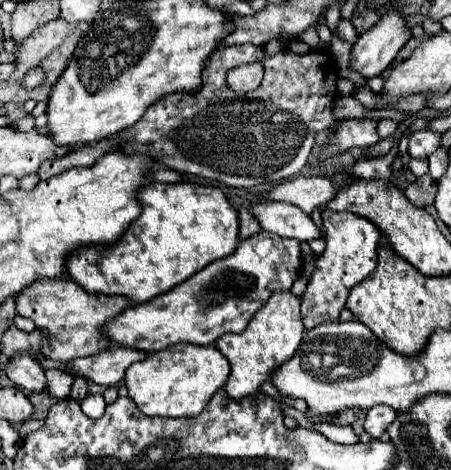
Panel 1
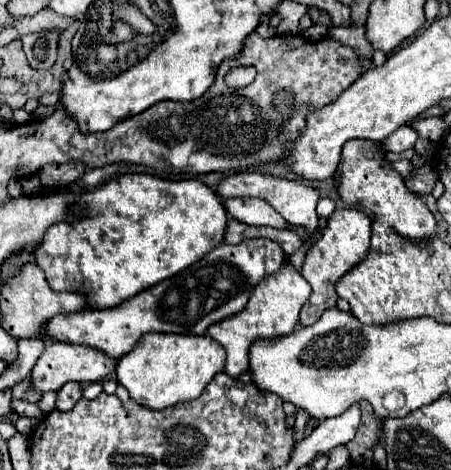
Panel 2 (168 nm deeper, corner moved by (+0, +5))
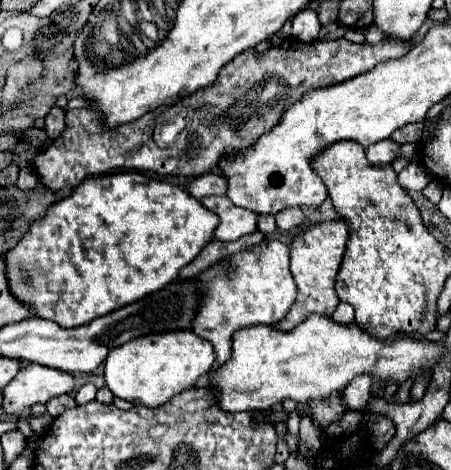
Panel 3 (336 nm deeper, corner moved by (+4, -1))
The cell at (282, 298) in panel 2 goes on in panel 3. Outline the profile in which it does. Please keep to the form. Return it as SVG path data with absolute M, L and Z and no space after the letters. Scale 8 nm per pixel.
M266 240L258 248L248 248L230 260L212 264L198 278L202 288L202 308L194 318L194 328L200 338L212 342L216 362L224 364L232 354L232 334L244 326L276 324L280 322L298 294L296 282L290 274L290 248L280 240Z

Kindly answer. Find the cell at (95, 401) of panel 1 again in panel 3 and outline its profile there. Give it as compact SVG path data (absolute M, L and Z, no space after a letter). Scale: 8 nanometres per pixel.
M84 384L84 386L76 392L74 400L76 400L76 404L86 404L86 402L92 402L94 396L96 396L96 386L94 386L94 384Z

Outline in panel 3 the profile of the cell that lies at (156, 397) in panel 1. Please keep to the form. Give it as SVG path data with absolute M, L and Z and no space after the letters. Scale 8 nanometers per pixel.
M154 332L108 352L104 362L104 380L116 398L148 408L162 406L174 394L192 388L194 382L214 366L214 348L204 338L190 332Z

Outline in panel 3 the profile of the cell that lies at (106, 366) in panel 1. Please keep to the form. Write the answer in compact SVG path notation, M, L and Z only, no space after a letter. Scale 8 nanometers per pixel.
M26 364L18 376L2 390L2 410L6 414L22 414L32 404L46 404L50 398L74 390L74 376L62 370Z

